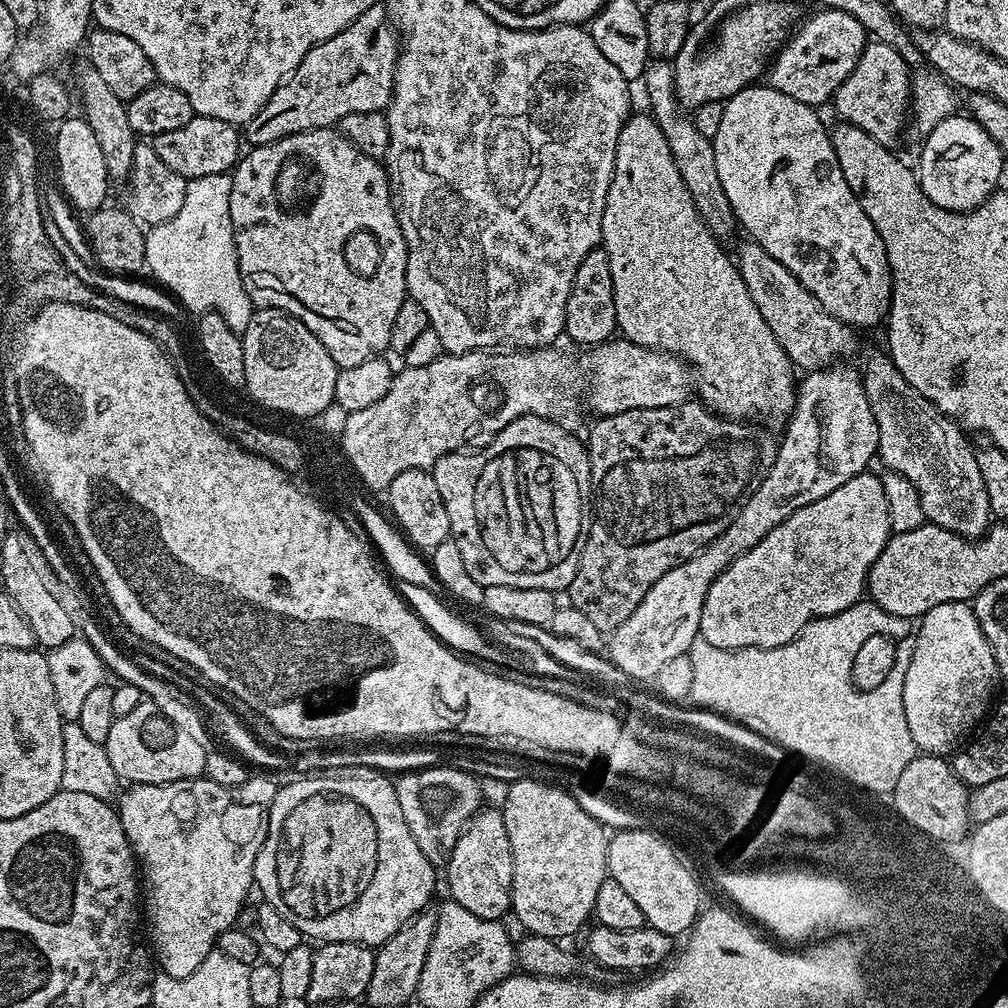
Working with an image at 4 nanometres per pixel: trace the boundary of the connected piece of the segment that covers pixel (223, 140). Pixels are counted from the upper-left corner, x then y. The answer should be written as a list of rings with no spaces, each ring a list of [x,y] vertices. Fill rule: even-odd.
[[[193,115],[186,126],[178,126],[178,130],[166,130],[166,134],[158,134],[150,140],[154,154],[174,170],[174,174],[182,174],[185,180],[206,178],[206,174],[231,173],[241,155],[242,136],[237,125],[227,124],[218,118]]]

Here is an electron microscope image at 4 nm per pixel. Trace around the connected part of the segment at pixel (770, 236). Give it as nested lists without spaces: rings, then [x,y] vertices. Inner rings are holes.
[[[767,86],[744,88],[738,94],[731,96],[729,100],[723,101],[723,106],[722,122],[718,126],[718,134],[711,142],[714,146],[714,166],[718,166],[718,179],[722,182],[722,190],[726,190],[726,198],[730,198],[730,206],[736,215],[737,225],[741,229],[745,228],[752,235],[749,237],[755,243],[760,244],[762,250],[766,250],[766,254],[770,254],[775,260],[782,262],[782,266],[786,266],[786,270],[790,270],[790,274],[794,274],[794,278],[798,278],[802,282],[802,286],[806,286],[806,290],[810,290],[810,294],[814,294],[814,298],[818,298],[821,306],[834,318],[838,318],[843,324],[856,330],[868,328],[871,324],[878,323],[879,320],[881,323],[887,317],[888,307],[892,301],[892,271],[888,269],[884,243],[878,230],[874,230],[874,222],[870,222],[866,210],[862,210],[860,200],[854,194],[854,190],[850,190],[850,186],[842,174],[842,166],[838,166],[832,137],[829,129],[827,127],[824,129],[824,124],[820,121],[819,114],[816,113],[819,111],[811,104],[798,102],[798,98],[790,98],[790,94],[782,94],[777,88]]]

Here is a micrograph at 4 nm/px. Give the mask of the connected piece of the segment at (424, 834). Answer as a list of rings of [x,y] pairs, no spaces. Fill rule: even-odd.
[[[433,766],[397,775],[394,783],[398,806],[402,806],[402,818],[406,818],[406,826],[410,826],[414,842],[418,842],[418,850],[422,850],[434,866],[443,865],[451,858],[458,838],[472,817],[481,811],[481,781],[461,768]]]

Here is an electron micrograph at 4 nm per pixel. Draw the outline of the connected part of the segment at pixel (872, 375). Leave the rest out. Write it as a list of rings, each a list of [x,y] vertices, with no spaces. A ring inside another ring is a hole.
[[[887,354],[870,357],[864,368],[862,367],[862,379],[864,393],[878,422],[878,459],[887,468],[912,482],[914,490],[918,490],[918,498],[922,498],[925,521],[942,526],[959,536],[983,537],[994,520],[990,510],[990,498],[986,494],[986,482],[982,482],[982,470],[978,470],[976,452],[968,445],[967,438],[960,433],[959,426],[950,417],[943,416],[937,405],[918,394],[918,390],[914,390],[914,386],[910,386],[910,382],[902,378],[891,356]]]

